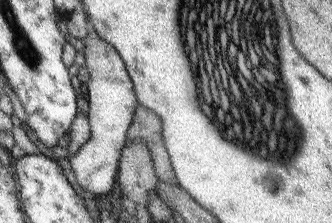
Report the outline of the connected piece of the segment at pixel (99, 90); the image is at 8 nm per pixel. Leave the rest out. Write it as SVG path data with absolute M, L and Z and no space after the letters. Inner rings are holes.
M91 29L87 38L82 40L86 44L84 66L89 72L88 94L85 97L90 106L87 117L91 124L91 137L78 152L70 154L69 161L77 183L86 192L90 192L95 199L108 199L116 182L123 148L127 144L128 129L140 104L125 62L116 49Z

